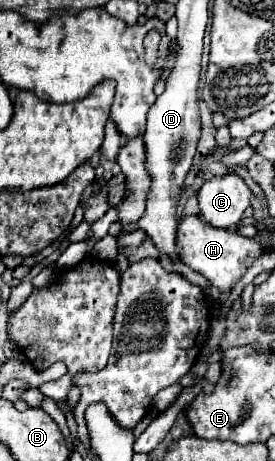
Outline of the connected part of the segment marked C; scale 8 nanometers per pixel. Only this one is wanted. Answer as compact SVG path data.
M235 173L205 181L197 195L201 217L209 225L223 229L233 229L241 221L243 211L251 205L251 197L253 193L243 177Z

